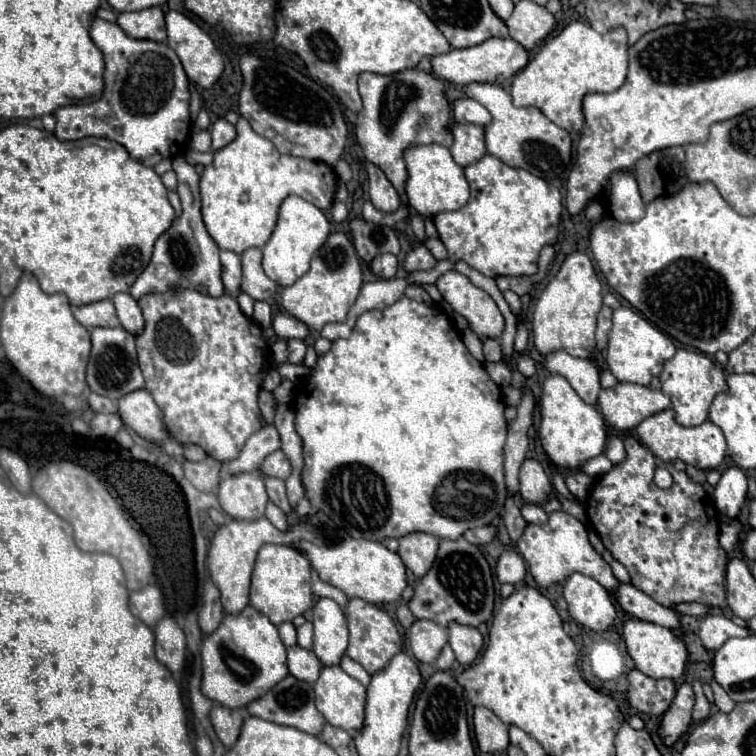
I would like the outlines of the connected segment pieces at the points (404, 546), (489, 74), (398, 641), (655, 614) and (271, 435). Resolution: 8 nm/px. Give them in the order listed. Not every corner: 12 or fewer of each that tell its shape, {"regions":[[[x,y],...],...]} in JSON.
{"regions":[[[414,532],[400,538],[398,554],[416,578],[430,570],[440,540]],[[512,38],[432,56],[432,74],[458,86],[504,82],[528,64]],[[360,598],[348,602],[346,654],[368,674],[402,650],[394,620]],[[620,582],[614,596],[638,620],[680,626],[674,610],[658,606],[632,584]],[[272,424],[252,434],[236,460],[224,462],[226,474],[254,472],[280,448]]]}

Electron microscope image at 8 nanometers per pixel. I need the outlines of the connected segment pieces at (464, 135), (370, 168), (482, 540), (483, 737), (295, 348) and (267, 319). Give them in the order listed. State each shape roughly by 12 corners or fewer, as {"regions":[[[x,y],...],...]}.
{"regions":[[[452,128],[452,156],[468,166],[486,154],[484,128]],[[366,164],[368,194],[382,212],[398,210],[400,196],[374,164]],[[494,526],[466,530],[464,538],[482,546],[496,536]],[[488,708],[474,710],[480,752],[504,752],[508,726]],[[290,340],[288,362],[302,364],[306,344]],[[254,302],[254,316],[262,328],[272,324],[268,302]]]}

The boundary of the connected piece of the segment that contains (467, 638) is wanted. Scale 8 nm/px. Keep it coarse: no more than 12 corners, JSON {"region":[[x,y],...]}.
{"region":[[450,624],[450,646],[462,666],[474,664],[484,638],[478,628]]}

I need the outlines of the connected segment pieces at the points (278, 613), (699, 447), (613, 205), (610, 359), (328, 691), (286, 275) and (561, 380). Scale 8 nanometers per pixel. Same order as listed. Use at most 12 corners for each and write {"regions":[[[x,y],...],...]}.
{"regions":[[[266,544],[250,604],[274,626],[312,608],[310,562]],[[674,410],[638,424],[660,460],[704,472],[726,456],[722,430],[706,420],[686,428]],[[634,174],[610,176],[610,212],[636,222],[644,202]],[[632,308],[614,310],[606,364],[648,386],[676,346]],[[340,666],[314,682],[316,708],[332,726],[364,724],[366,688]],[[288,196],[262,248],[266,276],[282,288],[310,268],[330,222]],[[560,374],[544,380],[540,440],[564,470],[604,452],[606,426]]]}

